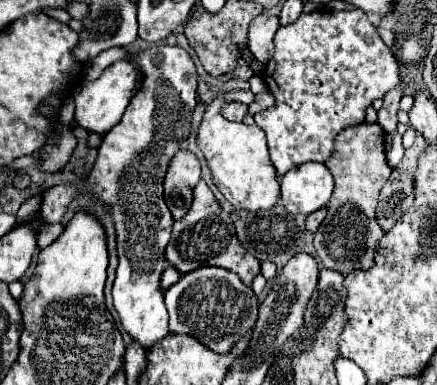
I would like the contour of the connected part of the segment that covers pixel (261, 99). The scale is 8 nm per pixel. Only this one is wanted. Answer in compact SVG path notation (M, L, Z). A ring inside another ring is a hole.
M264 89L264 91L258 93L258 95L254 97L254 101L248 105L248 115L244 117L244 123L252 123L252 115L254 115L254 113L264 111L264 109L268 109L268 107L272 107L272 105L274 105L274 97L272 97L272 93L270 93L268 89Z

